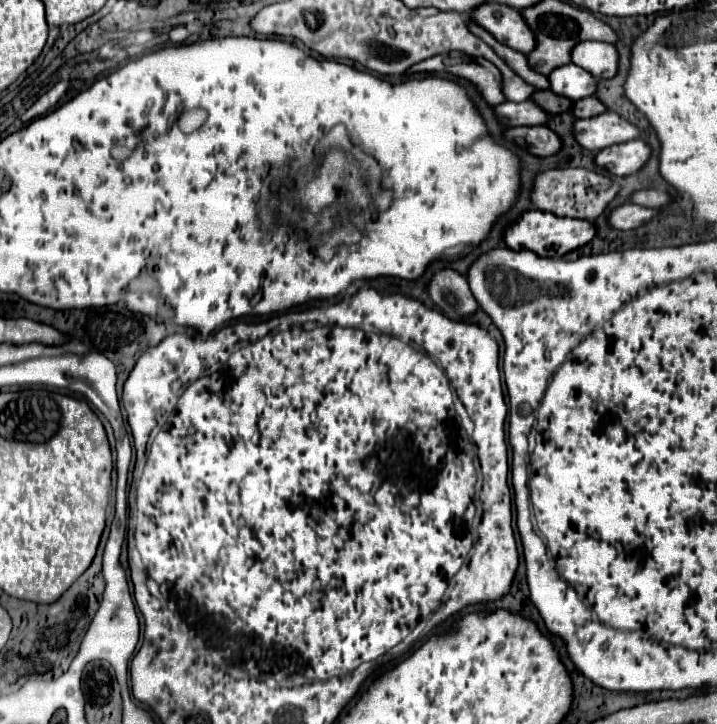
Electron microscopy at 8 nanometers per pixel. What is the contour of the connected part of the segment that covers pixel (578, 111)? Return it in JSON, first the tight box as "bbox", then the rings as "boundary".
{"bbox":[572,97,606,119],"boundary":[[[586,97],[586,99],[578,99],[572,103],[572,113],[578,119],[594,117],[594,115],[600,115],[604,111],[606,111],[606,107],[596,97]]]}

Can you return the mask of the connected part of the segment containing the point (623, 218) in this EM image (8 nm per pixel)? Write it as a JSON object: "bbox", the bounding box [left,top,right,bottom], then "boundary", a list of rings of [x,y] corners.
{"bbox":[608,203,656,229],"boundary":[[[626,203],[626,205],[620,205],[620,207],[610,211],[608,225],[612,229],[634,229],[634,227],[650,221],[654,217],[654,213],[656,213],[654,209],[646,209],[640,205]]]}

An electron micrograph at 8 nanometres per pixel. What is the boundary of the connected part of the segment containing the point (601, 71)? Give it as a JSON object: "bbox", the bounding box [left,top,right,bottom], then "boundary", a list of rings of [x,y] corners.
{"bbox":[572,41,618,79],"boundary":[[[582,41],[572,49],[572,63],[586,69],[594,77],[610,79],[618,69],[618,51],[612,43]]]}

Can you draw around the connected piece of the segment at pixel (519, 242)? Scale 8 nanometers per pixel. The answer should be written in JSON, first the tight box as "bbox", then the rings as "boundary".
{"bbox":[504,209,596,257],"boundary":[[[538,209],[524,211],[514,223],[504,229],[504,243],[514,249],[530,249],[540,257],[562,257],[564,253],[586,245],[596,235],[596,229],[590,221],[568,219],[568,217],[554,217],[554,213],[542,213]]]}

